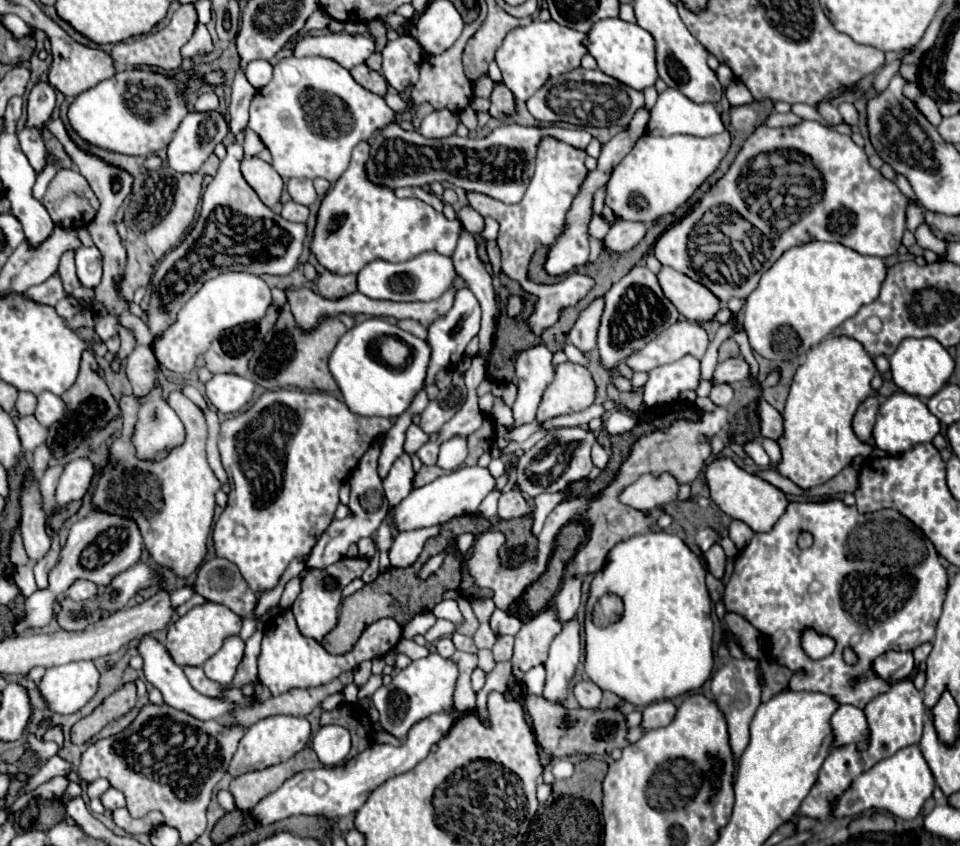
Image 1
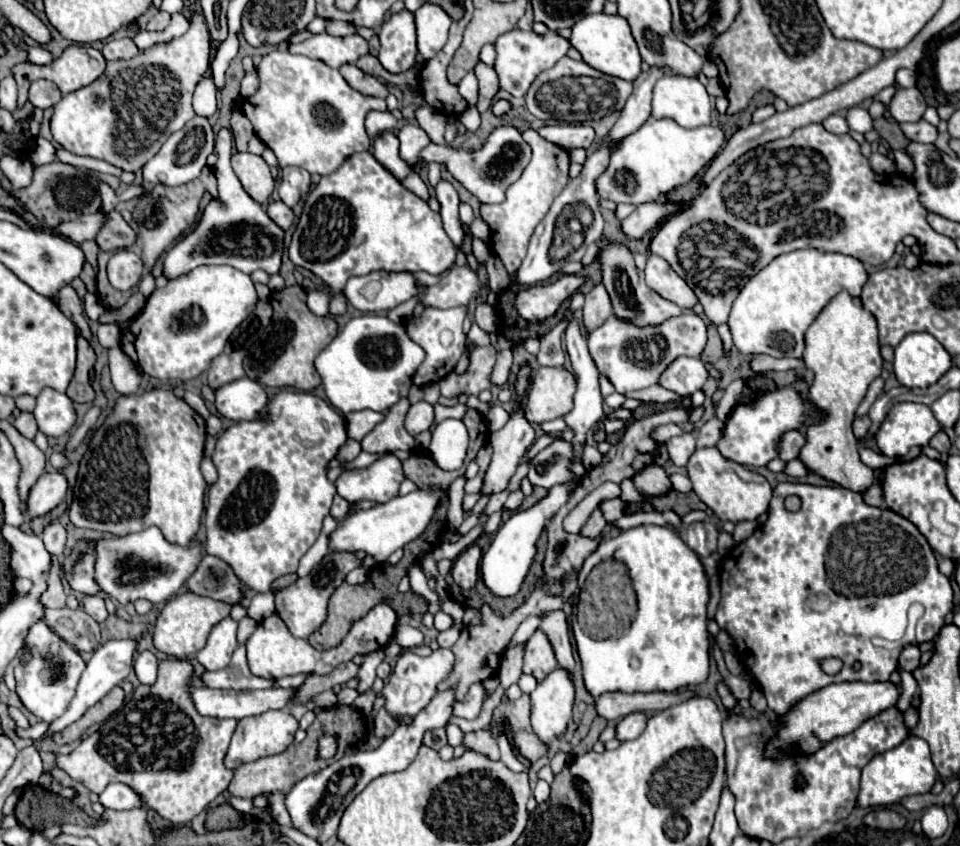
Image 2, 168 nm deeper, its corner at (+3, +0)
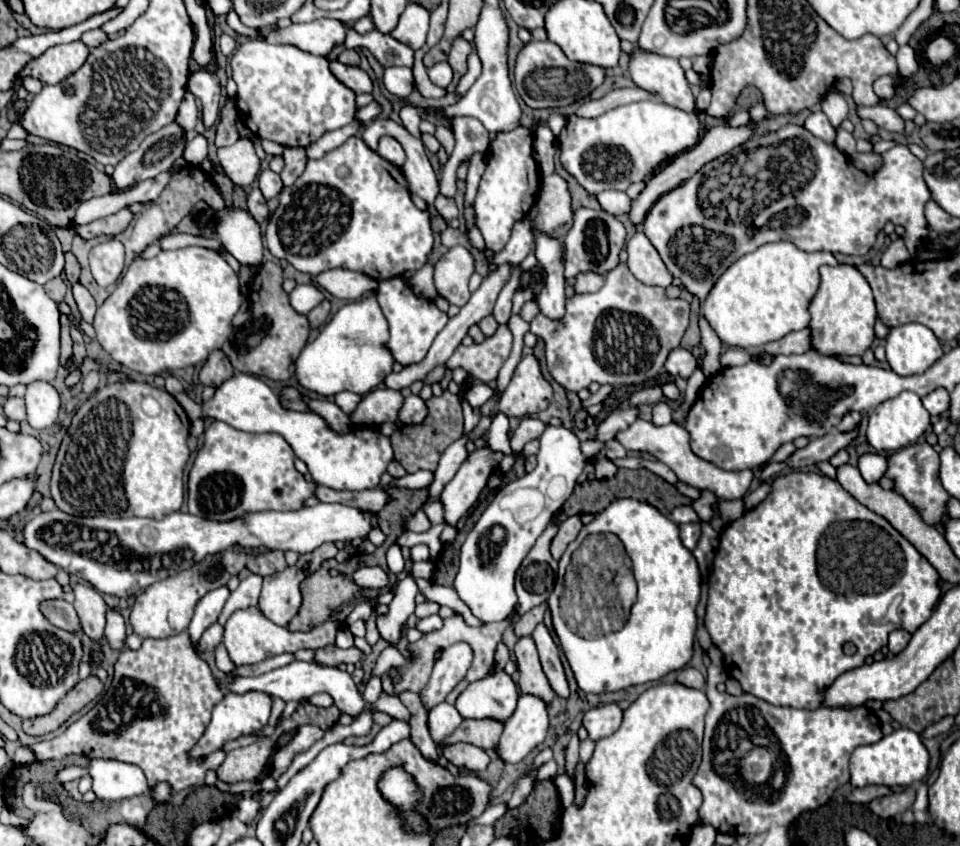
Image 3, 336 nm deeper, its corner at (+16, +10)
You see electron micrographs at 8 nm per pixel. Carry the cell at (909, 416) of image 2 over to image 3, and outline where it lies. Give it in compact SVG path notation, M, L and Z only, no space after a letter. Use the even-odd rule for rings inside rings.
M902 392L900 396L890 398L890 400L882 402L880 406L876 406L876 410L868 418L866 436L868 436L870 446L876 452L880 452L880 450L896 452L900 448L906 448L906 446L914 444L926 432L928 426L930 426L930 414L922 406L922 400L914 392Z

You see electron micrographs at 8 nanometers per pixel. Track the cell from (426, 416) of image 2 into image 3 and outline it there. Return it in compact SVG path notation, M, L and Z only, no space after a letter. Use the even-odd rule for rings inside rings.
M376 388L362 396L356 410L350 414L350 420L354 424L382 424L382 422L396 422L398 410L402 406L402 394L398 390L388 388Z

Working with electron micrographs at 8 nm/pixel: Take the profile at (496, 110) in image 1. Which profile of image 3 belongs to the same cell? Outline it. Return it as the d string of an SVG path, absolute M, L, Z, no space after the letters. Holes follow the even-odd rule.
M462 36L454 38L452 48L450 48L450 54L448 54L448 64L450 64L452 70L454 70L454 78L452 78L452 84L446 88L448 92L454 92L460 76L466 72L466 58L468 58L468 54L470 54L472 50L474 50L474 46L472 46L468 40L464 40Z

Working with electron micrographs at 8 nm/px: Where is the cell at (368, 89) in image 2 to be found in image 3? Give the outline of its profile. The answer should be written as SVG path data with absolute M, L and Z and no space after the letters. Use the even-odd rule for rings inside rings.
M336 60L336 62L330 62L330 70L354 94L372 92L372 80L370 80L370 76L362 68L358 68L358 66L346 66L346 64L340 64Z

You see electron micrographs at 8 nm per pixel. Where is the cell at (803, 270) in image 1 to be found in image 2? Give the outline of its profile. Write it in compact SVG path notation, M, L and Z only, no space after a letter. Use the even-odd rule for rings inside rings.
M805 248L805 250L793 250L787 254L777 256L769 266L765 266L761 272L757 272L739 292L733 310L729 314L729 328L733 334L733 342L739 348L739 352L755 356L755 354L767 354L773 358L801 358L803 352L803 334L809 328L809 324L819 316L819 312L829 304L833 296L837 296L841 290L847 290L851 296L859 296L861 288L867 280L867 270L861 264L861 260L837 252L821 252L817 248Z

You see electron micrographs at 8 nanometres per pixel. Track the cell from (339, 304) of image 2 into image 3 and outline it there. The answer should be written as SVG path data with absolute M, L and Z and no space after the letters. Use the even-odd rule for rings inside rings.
M324 300L320 306L316 306L316 308L308 314L310 326L312 326L312 328L320 328L320 326L326 322L328 312L330 312L330 304L328 304L328 300Z

